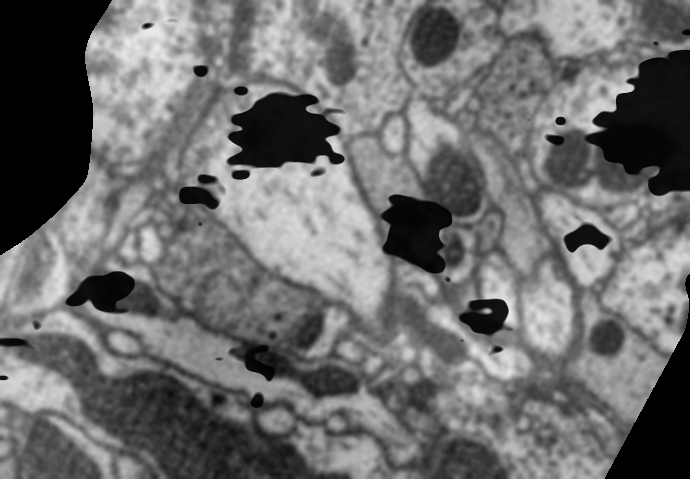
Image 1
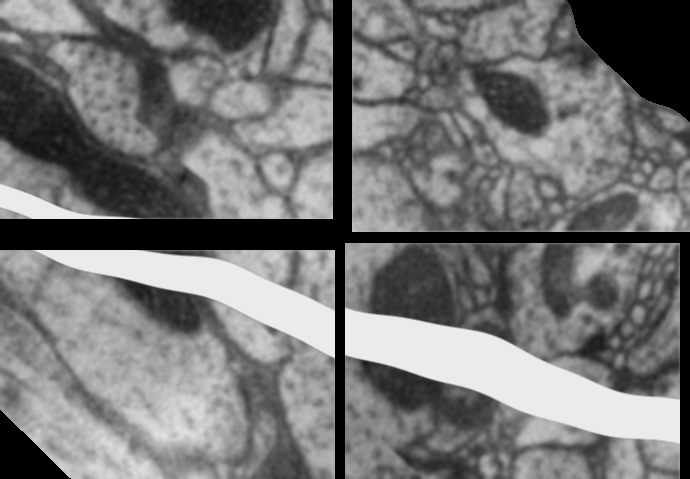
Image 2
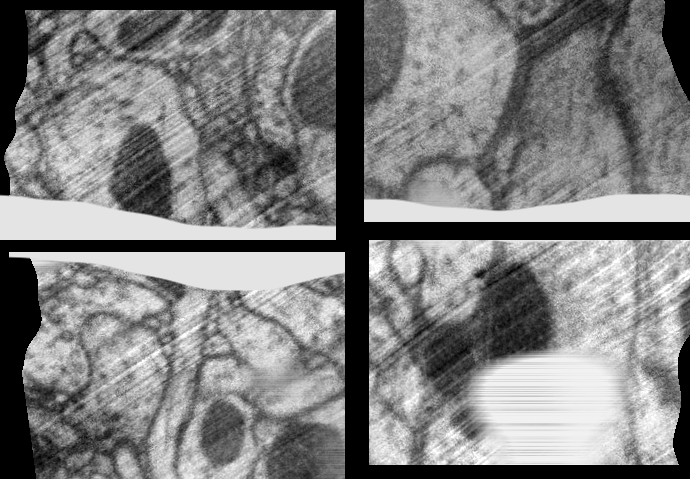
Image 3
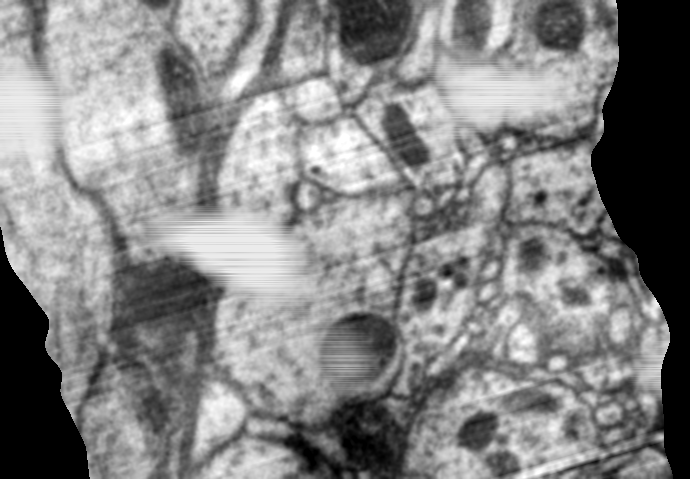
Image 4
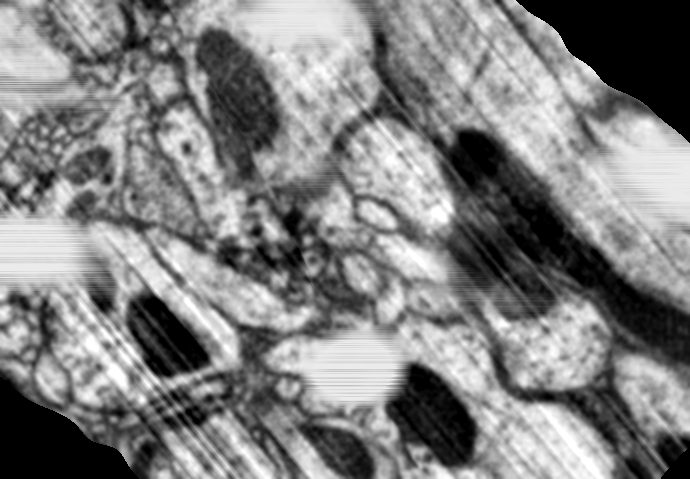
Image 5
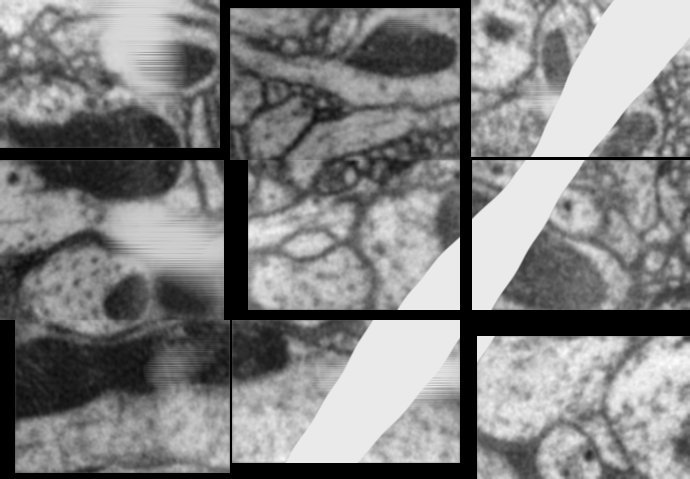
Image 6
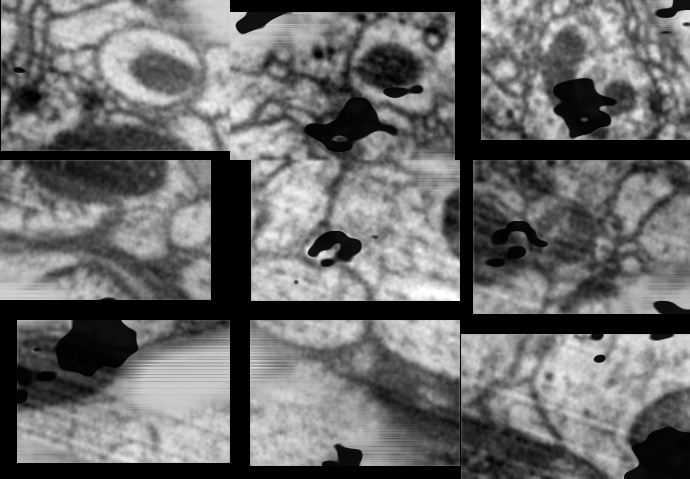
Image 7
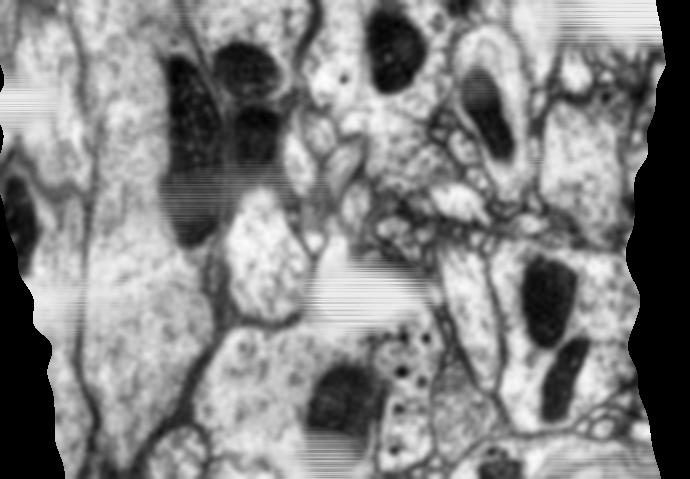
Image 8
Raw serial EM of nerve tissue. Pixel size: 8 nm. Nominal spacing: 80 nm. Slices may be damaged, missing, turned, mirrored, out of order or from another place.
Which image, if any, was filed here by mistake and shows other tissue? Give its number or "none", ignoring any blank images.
1

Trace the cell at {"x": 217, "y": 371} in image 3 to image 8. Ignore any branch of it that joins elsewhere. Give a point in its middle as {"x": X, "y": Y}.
{"x": 463, "y": 151}

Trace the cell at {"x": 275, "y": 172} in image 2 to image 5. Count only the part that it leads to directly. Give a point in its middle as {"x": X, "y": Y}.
{"x": 380, "y": 215}

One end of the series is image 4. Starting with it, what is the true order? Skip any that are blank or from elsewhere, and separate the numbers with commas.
4, 7, 2, 3, 6, 5, 8

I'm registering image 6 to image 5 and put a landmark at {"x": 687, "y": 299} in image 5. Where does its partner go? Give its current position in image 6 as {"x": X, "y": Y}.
{"x": 53, "y": 418}

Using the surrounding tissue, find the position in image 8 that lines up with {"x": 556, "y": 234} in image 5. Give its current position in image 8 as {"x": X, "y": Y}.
{"x": 179, "y": 98}

